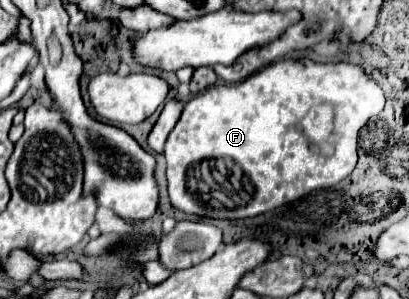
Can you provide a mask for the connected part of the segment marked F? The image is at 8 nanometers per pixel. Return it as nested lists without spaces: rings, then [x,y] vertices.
[[[284,58],[278,60],[256,74],[248,76],[244,82],[238,84],[222,84],[222,86],[212,86],[196,96],[192,96],[170,132],[164,148],[166,156],[166,176],[168,176],[168,196],[172,208],[184,212],[184,214],[194,214],[202,216],[200,202],[192,198],[186,190],[186,170],[192,166],[192,162],[202,162],[208,158],[232,158],[240,168],[242,168],[242,180],[240,180],[240,192],[246,182],[250,188],[246,188],[246,200],[234,202],[234,194],[230,194],[230,202],[222,210],[212,210],[216,218],[222,220],[238,220],[238,218],[254,218],[260,214],[266,214],[268,210],[274,210],[286,202],[298,200],[300,196],[312,192],[312,190],[322,190],[336,186],[340,180],[344,180],[356,166],[358,160],[358,132],[374,120],[386,104],[382,88],[364,74],[360,66],[348,64],[348,62],[338,62],[338,64],[318,64],[310,62],[308,58],[304,60],[292,60]]]

